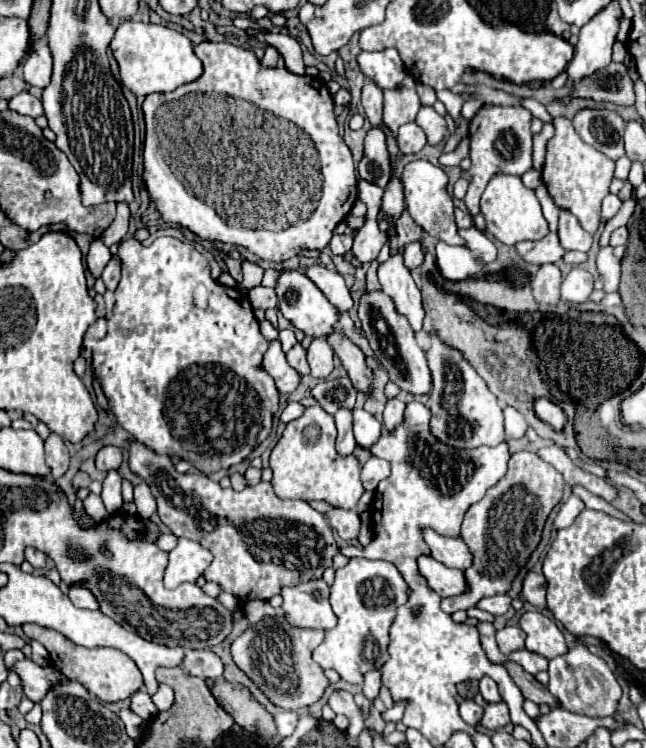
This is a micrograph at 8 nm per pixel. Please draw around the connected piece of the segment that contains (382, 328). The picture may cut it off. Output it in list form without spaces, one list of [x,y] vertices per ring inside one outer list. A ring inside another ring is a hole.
[[[384,292],[362,294],[360,306],[358,306],[358,318],[362,322],[362,330],[370,342],[370,348],[374,350],[374,356],[388,372],[388,378],[402,390],[402,394],[412,394],[412,396],[430,394],[432,376],[426,364],[426,354],[418,346],[412,334],[412,328],[408,326],[408,320],[400,318],[400,314],[392,310],[392,300]]]

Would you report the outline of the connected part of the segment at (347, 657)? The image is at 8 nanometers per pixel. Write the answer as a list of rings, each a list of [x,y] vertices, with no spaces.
[[[352,558],[344,568],[336,570],[330,604],[338,616],[336,628],[326,632],[324,642],[314,650],[314,660],[324,670],[336,670],[342,680],[362,684],[364,674],[380,668],[388,660],[390,626],[398,606],[408,600],[408,586],[396,566],[384,560]]]

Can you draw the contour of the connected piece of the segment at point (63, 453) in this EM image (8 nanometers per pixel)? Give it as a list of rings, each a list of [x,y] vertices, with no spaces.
[[[54,432],[46,438],[46,462],[52,468],[54,478],[60,478],[68,470],[68,464],[70,464],[70,454],[64,444],[64,438]]]

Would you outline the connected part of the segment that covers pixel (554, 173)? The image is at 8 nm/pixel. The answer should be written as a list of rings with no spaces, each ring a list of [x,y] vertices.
[[[554,118],[554,128],[556,134],[548,142],[542,180],[552,200],[560,208],[572,212],[586,232],[596,234],[600,228],[600,204],[608,194],[610,182],[614,178],[614,162],[608,156],[600,154],[596,148],[582,142],[570,120]]]

